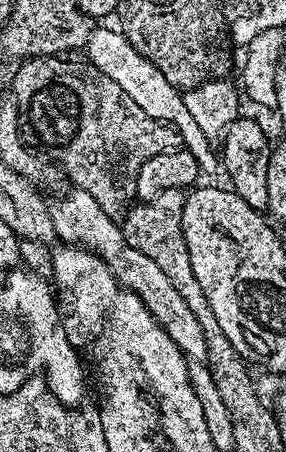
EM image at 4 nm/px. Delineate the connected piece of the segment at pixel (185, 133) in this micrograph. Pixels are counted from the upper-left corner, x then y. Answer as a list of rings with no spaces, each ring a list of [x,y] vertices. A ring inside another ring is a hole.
[[[98,26],[92,30],[90,39],[87,40],[85,46],[85,53],[89,55],[87,57],[88,62],[97,67],[103,75],[108,75],[109,79],[113,79],[150,118],[175,129],[184,148],[187,148],[194,155],[202,170],[207,171],[215,165],[218,166],[219,159],[216,150],[214,153],[211,147],[211,139],[194,122],[193,115],[190,114],[185,105],[183,93],[171,85],[160,72],[160,69],[148,58],[142,56],[120,30],[113,29],[99,28]]]

